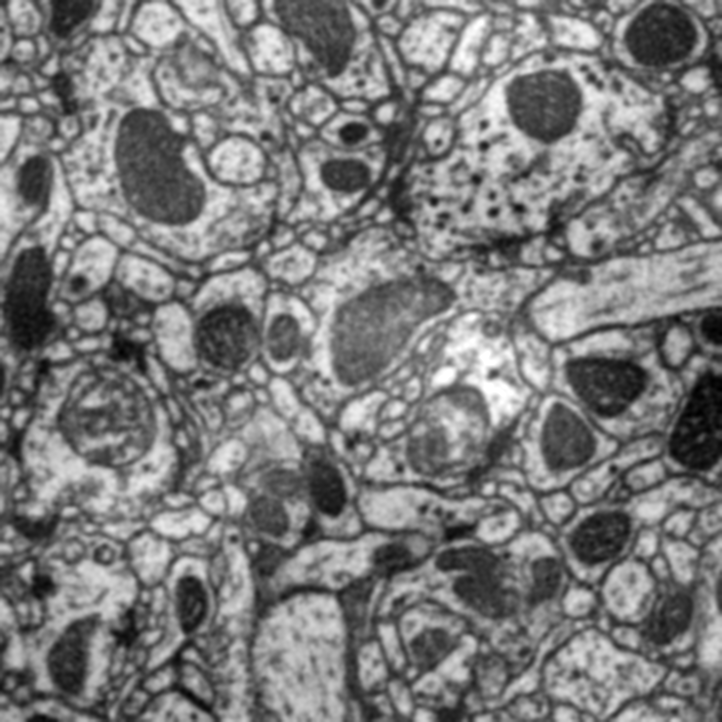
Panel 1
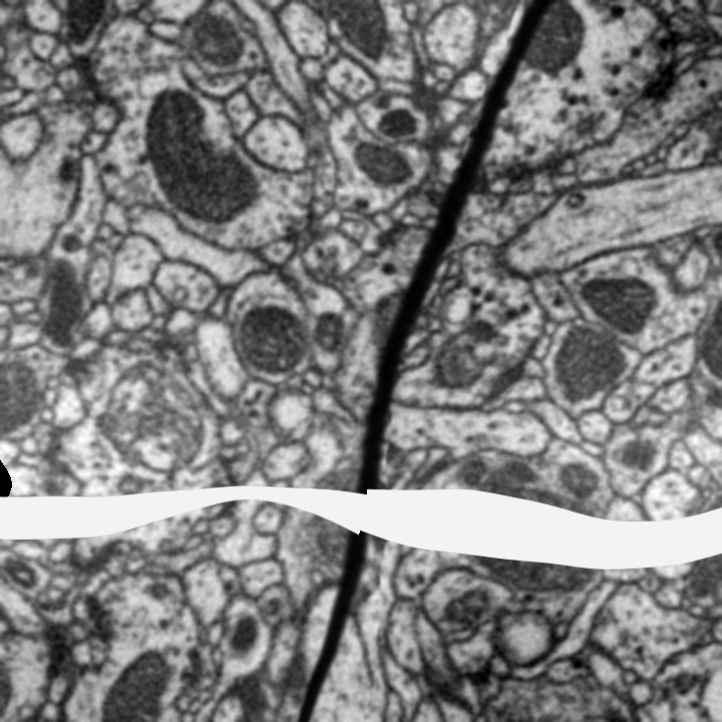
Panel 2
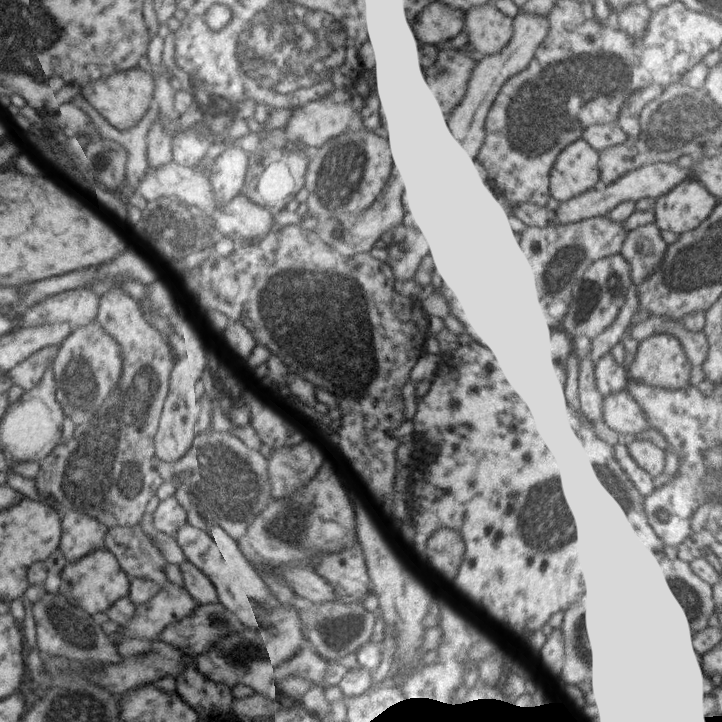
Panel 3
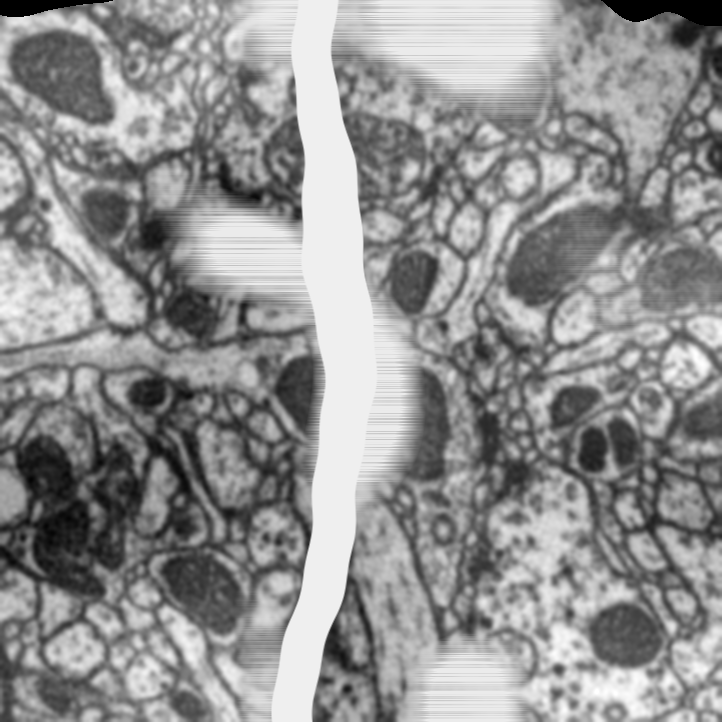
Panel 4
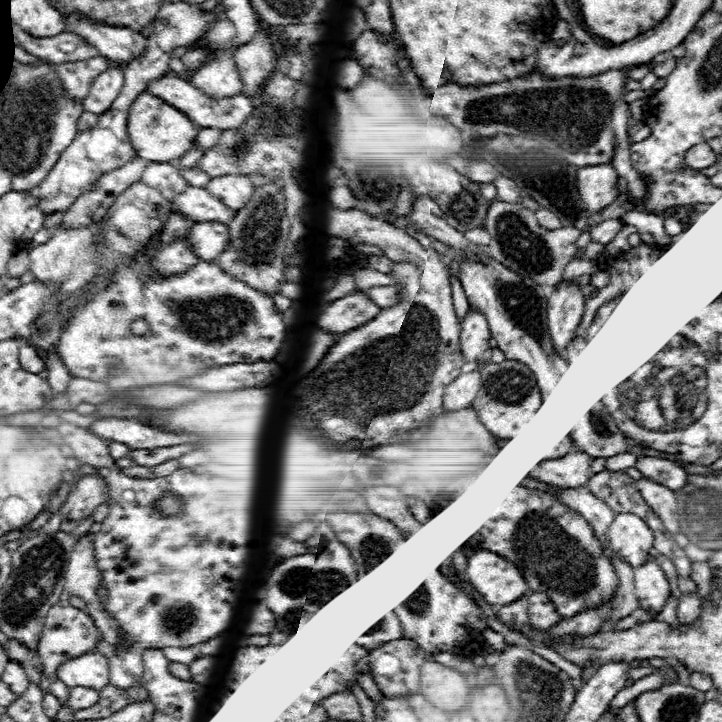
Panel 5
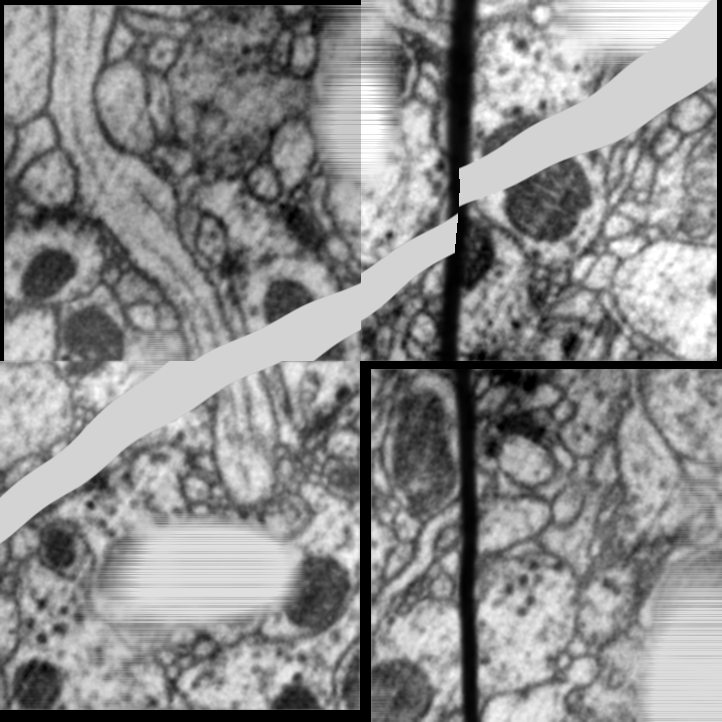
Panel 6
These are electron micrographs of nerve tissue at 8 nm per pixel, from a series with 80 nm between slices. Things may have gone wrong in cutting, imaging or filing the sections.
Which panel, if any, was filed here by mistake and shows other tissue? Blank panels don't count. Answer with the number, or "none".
6

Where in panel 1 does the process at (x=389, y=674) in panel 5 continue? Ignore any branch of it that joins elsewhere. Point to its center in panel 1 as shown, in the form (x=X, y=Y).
(x=313, y=106)

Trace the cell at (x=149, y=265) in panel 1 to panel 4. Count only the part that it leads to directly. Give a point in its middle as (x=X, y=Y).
(x=464, y=232)

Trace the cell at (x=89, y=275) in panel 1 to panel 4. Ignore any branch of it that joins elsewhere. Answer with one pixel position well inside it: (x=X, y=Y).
(x=519, y=176)

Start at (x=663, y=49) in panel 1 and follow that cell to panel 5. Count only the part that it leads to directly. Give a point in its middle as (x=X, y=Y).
(x=89, y=669)

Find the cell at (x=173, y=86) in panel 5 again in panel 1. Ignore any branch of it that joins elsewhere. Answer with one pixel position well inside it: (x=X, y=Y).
(x=579, y=601)

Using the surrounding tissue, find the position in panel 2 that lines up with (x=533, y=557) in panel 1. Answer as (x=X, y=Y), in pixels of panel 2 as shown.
(x=569, y=470)

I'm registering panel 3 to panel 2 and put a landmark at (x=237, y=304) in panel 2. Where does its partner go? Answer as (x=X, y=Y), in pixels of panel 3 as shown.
(x=376, y=146)

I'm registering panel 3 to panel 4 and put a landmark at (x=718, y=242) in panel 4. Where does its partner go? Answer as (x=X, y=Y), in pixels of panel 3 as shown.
(x=714, y=79)

